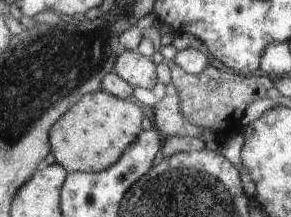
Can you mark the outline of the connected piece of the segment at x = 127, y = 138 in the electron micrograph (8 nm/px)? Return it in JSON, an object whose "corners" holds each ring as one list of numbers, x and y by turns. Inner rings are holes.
{"corners":[[114,70,107,74,100,91,86,94,77,102,77,106,73,106,73,110,68,110,53,126,50,142,55,162,64,166,69,173,101,172,115,165,124,156,127,148,143,133,145,112,132,99,135,89]]}

